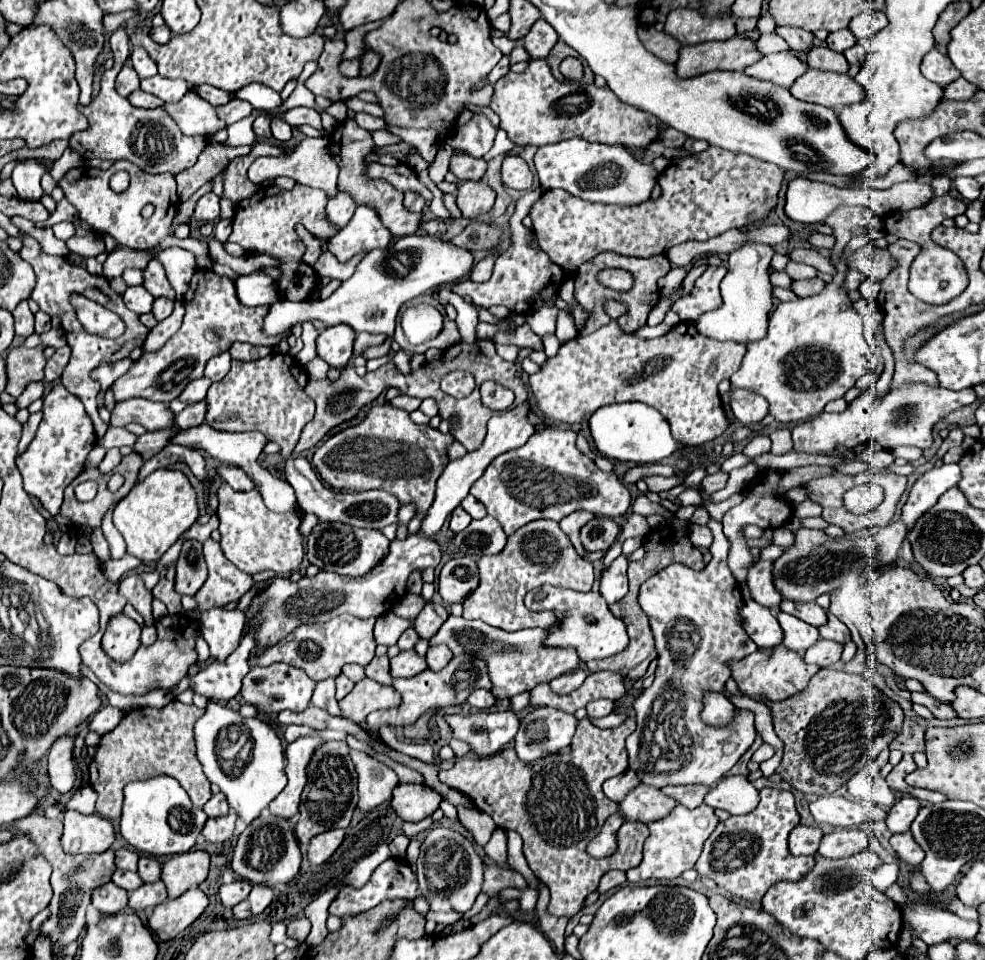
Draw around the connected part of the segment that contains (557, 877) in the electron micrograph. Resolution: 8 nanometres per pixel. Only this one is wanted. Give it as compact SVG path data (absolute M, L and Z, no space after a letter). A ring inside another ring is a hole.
M627 717L619 727L613 727L613 729L599 729L599 727L591 725L589 719L583 719L583 721L579 721L579 729L581 729L581 753L575 753L571 747L571 751L567 755L547 755L547 757L541 757L539 761L523 763L523 761L519 761L513 747L505 747L491 757L475 757L475 755L461 757L455 761L455 767L451 771L443 771L443 769L439 771L441 782L461 791L463 795L467 795L475 803L477 809L481 809L483 813L493 817L497 827L515 829L523 837L523 855L525 855L531 871L541 881L545 881L547 887L551 889L549 913L555 917L567 917L567 919L571 919L573 915L577 915L583 909L587 895L597 889L599 879L607 871L611 871L611 869L629 871L629 869L637 867L643 859L643 843L649 837L649 829L645 825L625 823L617 833L617 849L613 855L609 855L605 859L595 859L585 851L587 843L601 831L607 817L613 815L619 807L617 803L613 803L611 799L605 797L601 785L605 779L615 777L627 769L625 739L635 729L635 717Z

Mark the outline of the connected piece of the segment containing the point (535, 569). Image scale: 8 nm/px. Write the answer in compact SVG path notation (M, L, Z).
M539 519L527 523L517 533L509 535L507 549L495 557L481 557L477 561L479 567L479 587L463 601L463 617L465 619L481 619L491 627L499 627L505 631L519 631L529 627L547 629L551 621L555 621L553 613L541 611L533 613L523 605L523 597L527 591L541 587L545 583L567 587L573 591L591 591L593 585L593 565L579 557L569 541L569 537L559 529L559 523Z

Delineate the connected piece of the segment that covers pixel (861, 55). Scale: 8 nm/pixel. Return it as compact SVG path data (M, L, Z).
M855 43L855 45L853 45L851 49L847 49L843 55L847 57L847 61L849 61L851 65L863 65L863 61L865 61L865 49L863 49L861 43Z

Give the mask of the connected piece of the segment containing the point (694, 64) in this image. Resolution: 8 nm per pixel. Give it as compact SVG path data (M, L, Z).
M733 37L727 41L699 43L681 47L677 73L681 77L697 77L709 71L743 71L747 65L757 63L763 53L749 37Z

